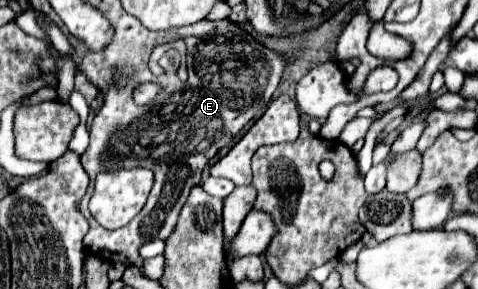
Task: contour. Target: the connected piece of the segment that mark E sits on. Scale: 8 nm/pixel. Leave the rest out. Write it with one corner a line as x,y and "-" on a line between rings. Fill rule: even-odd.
220,19
220,21
202,21
202,23
198,23
198,25
190,25
190,27
180,27
180,29
172,29
172,31
168,31
170,35
172,35
172,39
184,39
184,43
186,43
186,63
188,63
188,81
186,83
180,83
180,81
174,81
174,79
160,79
160,85
162,85
162,91
160,91
160,95
156,95
156,99
154,99
154,103
152,105
144,105
144,107
140,107
140,105
136,105
134,103
134,99
132,99
132,93
134,93
134,89
136,89
136,85
140,85
140,83
144,83
144,81
150,81
150,77
146,77
146,75
142,75
142,73
138,73
138,69
136,69
136,73
134,75
126,75
126,85
120,85
120,83
116,83
116,79
110,75
110,59
150,59
150,53
152,53
152,49
156,47
156,43
162,43
162,33
152,33
152,31
144,31
144,35
140,37
140,39
128,39
128,29
122,29
118,35
116,35
116,41
112,43
112,47
108,47
108,49
104,49
102,53
90,53
78,39
74,39
70,45
72,45
72,53
70,53
70,61
74,63
74,67
76,67
76,71
82,71
86,77
88,77
88,81
92,83
92,85
96,85
98,89
100,89
100,93
104,93
104,105
102,105
102,109
100,109
100,115
96,115
94,119
92,119
92,125
90,125
90,145
88,145
88,149
82,153
82,165
84,165
84,169
86,169
86,173
90,175
90,179
94,179
100,171
112,171
112,169
120,169
120,165
122,165
122,169
128,169
128,167
146,167
146,169
150,169
152,173
154,173
154,177
156,177
156,181
154,181
154,189
152,189
152,193
150,193
150,197
148,197
148,201
146,201
146,207
130,221
130,225
126,225
126,227
120,227
118,231
108,231
108,229
104,229
92,215
90,215
90,211
88,211
88,199
90,199
90,195
92,195
92,191
88,191
88,195
82,199
82,203
80,203
80,209
82,209
82,213
84,213
84,217
90,221
90,231
88,231
88,235
84,237
84,249
88,251
88,253
92,253
92,255
100,255
104,261
122,261
122,263
128,263
128,265
136,265
136,267
140,267
142,269
142,259
140,259
140,255
138,255
138,247
142,245
142,243
146,243
146,241
152,241
152,239
166,239
168,235
170,235
170,229
176,225
176,219
178,219
178,215
180,215
180,207
184,205
184,201
186,201
186,197
188,197
188,191
196,185
196,183
200,183
200,175
202,175
202,169
208,165
208,161
222,149
222,147
226,147
232,139
234,139
234,135
238,135
238,131
248,123
248,121
252,121
254,117
256,117
256,113
262,113
264,109
266,109
266,105
270,103
270,99
272,99
272,95
274,95
274,91
278,89
278,83
280,83
280,79
282,79
282,73
284,73
284,69
286,69
286,65
288,65
288,59
284,59
280,53
276,53
276,51
272,51
272,49
266,49
262,43
254,43
254,37
250,35
250,33
246,33
244,29
240,29
238,25
234,25
230,19
-
140,119
148,119
148,125
136,125
136,121
140,121

